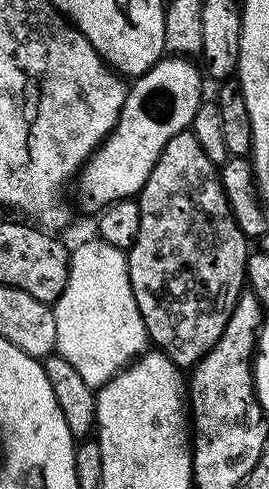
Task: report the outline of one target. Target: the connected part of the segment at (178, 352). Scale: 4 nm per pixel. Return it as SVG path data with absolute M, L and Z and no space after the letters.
M189 130L176 134L176 138L168 141L168 146L160 150L160 158L156 158L156 166L152 166L152 174L148 174L148 182L144 182L141 192L136 197L140 206L140 234L136 234L136 242L126 252L126 261L128 262L128 278L132 282L132 294L136 298L136 306L140 310L140 318L144 318L144 326L149 343L159 352L163 352L179 369L190 370L195 364L198 364L220 342L220 334L224 334L224 326L228 326L228 318L232 318L232 310L236 306L239 296L244 291L246 282L246 257L248 255L248 238L236 226L236 218L228 206L228 198L224 194L222 185L222 173L219 165L204 154L200 147L200 142L196 139L196 134Z

